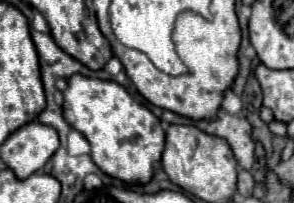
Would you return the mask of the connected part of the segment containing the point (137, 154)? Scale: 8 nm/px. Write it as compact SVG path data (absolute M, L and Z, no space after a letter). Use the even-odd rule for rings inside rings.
M73 76L73 80L67 80L67 90L63 92L63 116L75 130L79 130L87 138L87 142L91 144L91 158L101 168L101 172L129 186L141 186L151 182L155 174L153 164L161 160L161 154L165 150L165 132L159 118L153 116L145 106L135 102L121 84Z

